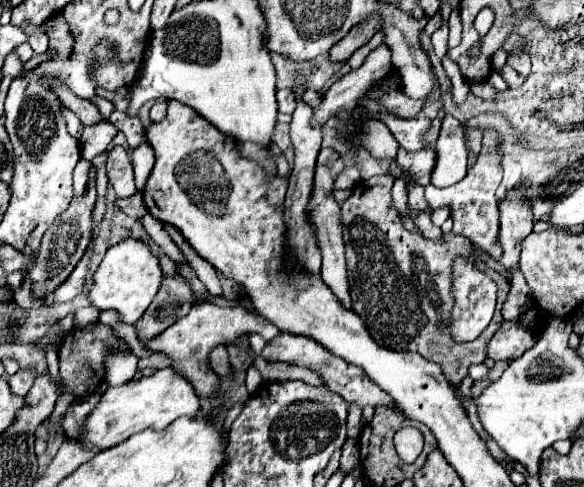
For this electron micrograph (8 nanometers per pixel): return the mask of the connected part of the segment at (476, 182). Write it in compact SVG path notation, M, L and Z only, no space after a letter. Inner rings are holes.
M486 130L482 138L482 152L472 168L468 168L468 174L464 180L450 188L436 188L436 186L426 186L426 202L428 208L435 210L444 205L451 208L451 218L454 220L454 234L462 234L470 238L478 248L488 252L494 260L502 256L502 246L498 242L498 200L496 200L496 188L500 186L502 180L502 166L500 166L500 134L496 130Z

